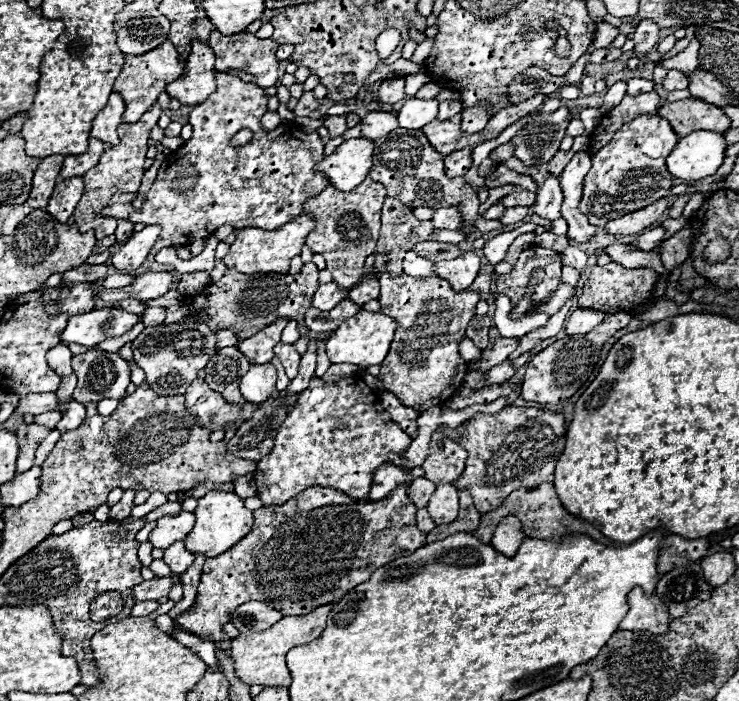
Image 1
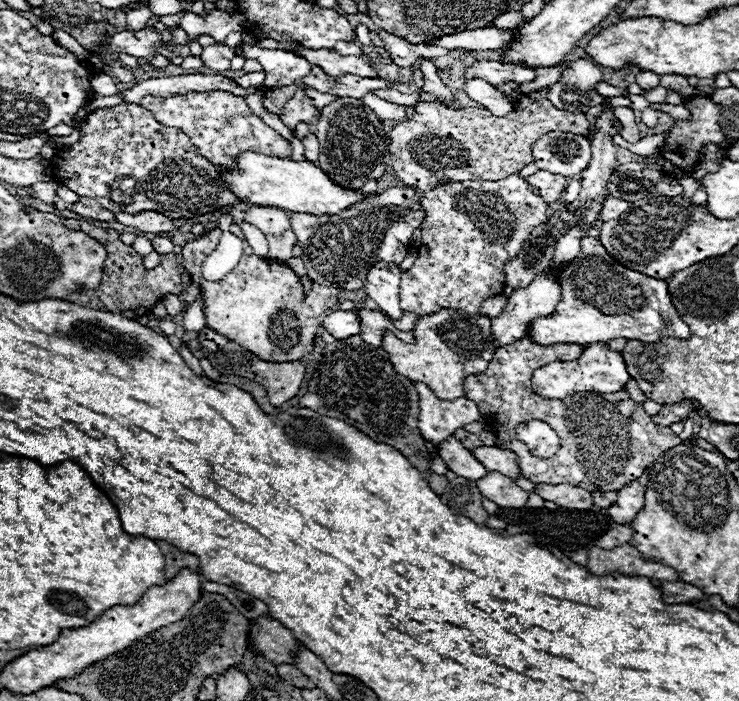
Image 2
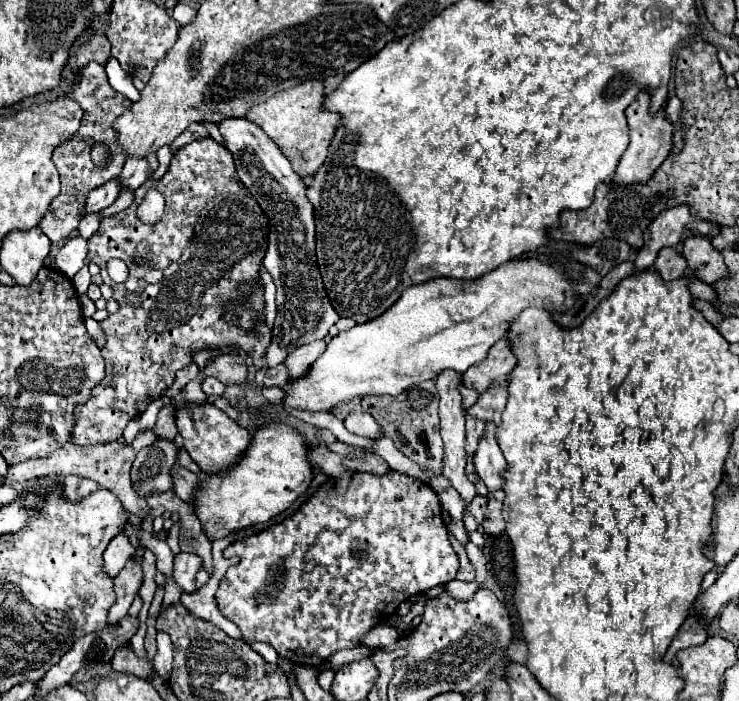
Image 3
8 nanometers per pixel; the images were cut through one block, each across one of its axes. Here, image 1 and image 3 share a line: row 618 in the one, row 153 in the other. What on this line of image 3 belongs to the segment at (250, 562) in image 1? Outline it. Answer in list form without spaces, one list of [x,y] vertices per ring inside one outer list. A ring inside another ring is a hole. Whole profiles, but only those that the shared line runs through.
[[[212,138],[196,140],[180,148],[160,180],[148,178],[134,192],[134,202],[126,210],[100,222],[98,232],[88,240],[88,260],[100,266],[100,276],[104,284],[114,288],[120,310],[100,324],[106,332],[106,346],[102,348],[106,376],[92,388],[92,396],[76,406],[72,428],[72,442],[76,446],[116,442],[126,424],[140,416],[162,390],[174,384],[176,372],[192,362],[194,348],[226,348],[228,344],[238,344],[252,356],[254,366],[262,368],[272,339],[264,318],[260,320],[260,328],[256,328],[260,338],[252,340],[252,336],[244,336],[240,328],[224,324],[222,308],[236,296],[240,282],[248,280],[256,286],[256,292],[252,292],[248,300],[248,308],[256,308],[256,312],[264,316],[258,274],[266,252],[264,224],[258,204],[236,176],[232,154]],[[150,188],[160,190],[166,198],[166,214],[154,226],[142,224],[136,218],[136,208]],[[212,194],[216,196],[212,198]],[[134,254],[146,258],[148,266],[136,266],[132,262]],[[110,258],[126,262],[130,274],[124,284],[110,280],[106,272],[106,262]],[[120,290],[134,290],[142,304],[138,308],[130,306],[120,298]]]

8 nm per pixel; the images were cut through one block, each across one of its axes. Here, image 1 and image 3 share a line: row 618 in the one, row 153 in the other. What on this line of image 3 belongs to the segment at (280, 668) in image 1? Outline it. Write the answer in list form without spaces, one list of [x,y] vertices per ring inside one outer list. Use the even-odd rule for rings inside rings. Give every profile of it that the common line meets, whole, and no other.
[[[308,80],[296,88],[282,90],[270,96],[268,100],[252,106],[250,112],[246,114],[246,120],[260,126],[266,132],[266,136],[282,150],[282,154],[290,160],[292,170],[300,178],[312,176],[320,168],[320,164],[324,164],[328,144],[332,140],[332,132],[340,122],[340,116],[322,110],[322,102],[324,102],[322,90],[324,86],[320,80]]]

